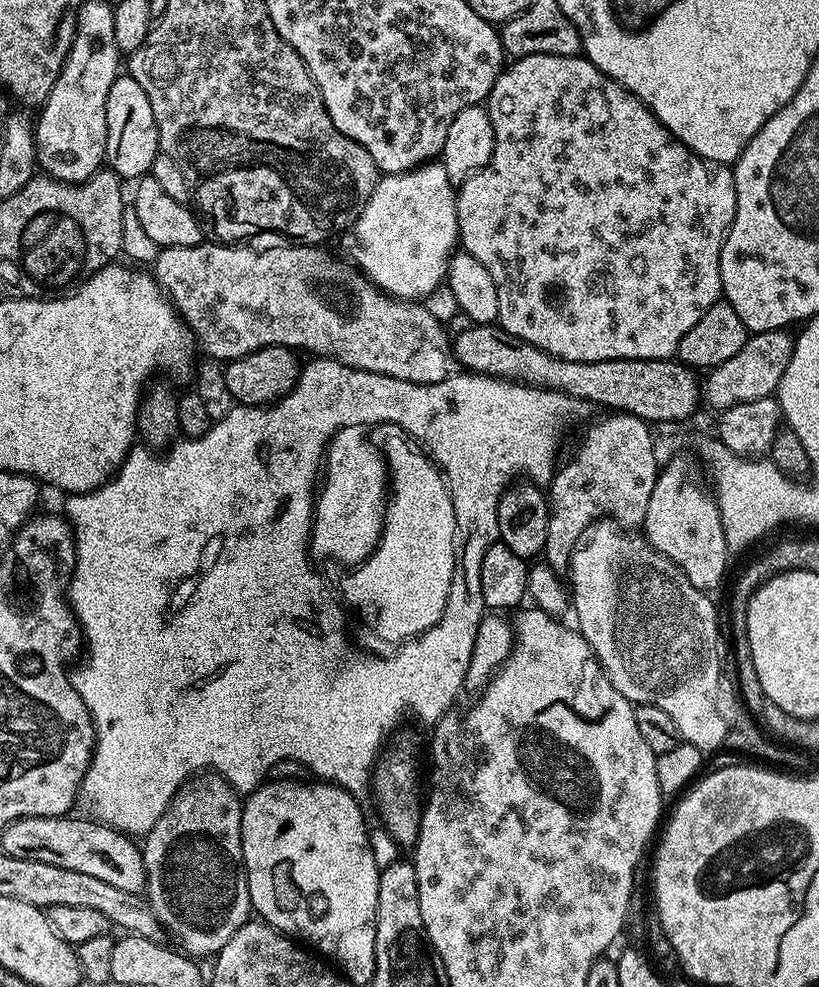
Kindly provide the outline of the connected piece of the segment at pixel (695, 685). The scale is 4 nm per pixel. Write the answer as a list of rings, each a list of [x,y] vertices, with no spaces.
[[[611,518],[597,520],[595,524],[591,524],[585,530],[583,540],[576,545],[572,552],[571,576],[570,608],[573,613],[576,611],[575,627],[594,650],[594,654],[599,658],[600,665],[604,668],[604,672],[610,678],[613,686],[626,699],[631,700],[633,705],[649,704],[650,706],[658,706],[658,710],[666,710],[666,714],[670,714],[670,719],[678,726],[678,734],[683,743],[698,746],[705,754],[712,754],[723,749],[726,734],[730,734],[730,726],[734,726],[734,722],[741,715],[742,704],[738,699],[737,685],[734,683],[729,669],[728,672],[724,669],[724,660],[720,657],[720,624],[716,621],[716,608],[712,605],[713,597],[709,593],[695,588],[691,584],[690,578],[686,578],[686,574],[682,574],[682,570],[678,570],[678,566],[674,566],[674,562],[670,562],[670,558],[666,558],[661,552],[654,550],[654,546],[650,546],[643,535],[633,534],[631,531],[621,528]]]

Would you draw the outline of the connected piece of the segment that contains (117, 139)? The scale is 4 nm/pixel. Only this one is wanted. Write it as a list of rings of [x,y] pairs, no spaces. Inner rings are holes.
[[[121,74],[116,77],[114,86],[110,86],[110,98],[106,98],[106,150],[104,158],[107,167],[125,181],[135,182],[141,176],[151,173],[154,158],[159,155],[161,155],[161,150],[158,126],[154,122],[154,110],[150,107],[150,98],[146,98],[146,90],[142,90],[142,86],[138,86],[138,82],[134,82],[132,76]]]

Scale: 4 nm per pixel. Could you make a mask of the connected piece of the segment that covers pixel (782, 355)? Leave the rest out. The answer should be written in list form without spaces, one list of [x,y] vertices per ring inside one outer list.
[[[779,328],[773,332],[758,332],[749,335],[742,350],[734,354],[734,358],[729,358],[727,362],[722,362],[722,366],[711,369],[702,380],[702,400],[705,405],[716,410],[723,410],[739,403],[754,402],[755,399],[766,398],[775,393],[776,387],[780,385],[782,374],[786,374],[786,366],[790,366],[790,358],[796,351],[796,341],[791,331]]]

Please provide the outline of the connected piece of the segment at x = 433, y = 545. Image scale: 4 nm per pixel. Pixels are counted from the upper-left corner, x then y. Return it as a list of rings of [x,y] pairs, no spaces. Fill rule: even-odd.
[[[373,424],[370,439],[384,453],[390,477],[390,499],[378,546],[364,559],[364,563],[355,565],[344,580],[343,603],[349,609],[357,608],[364,615],[365,622],[372,624],[378,639],[392,644],[388,646],[399,646],[405,640],[412,640],[430,630],[430,626],[439,622],[446,610],[446,598],[450,594],[450,582],[454,578],[456,565],[454,502],[439,467],[423,447],[409,439],[404,429],[396,424]]]

